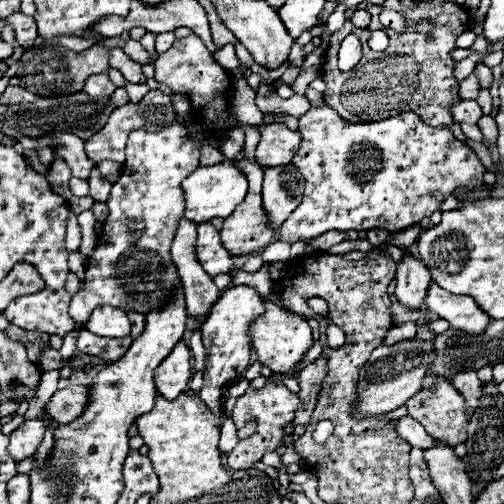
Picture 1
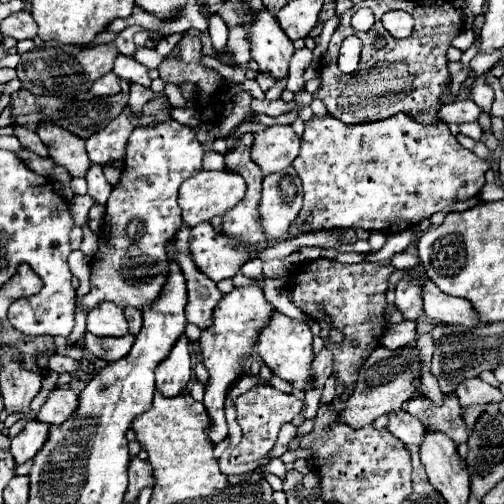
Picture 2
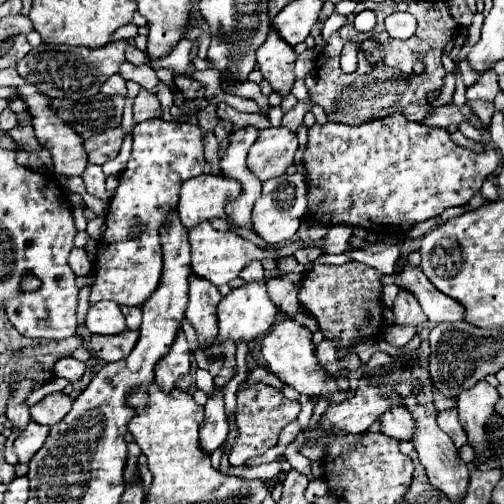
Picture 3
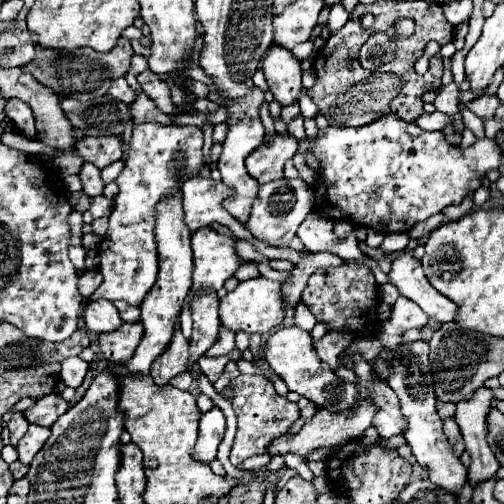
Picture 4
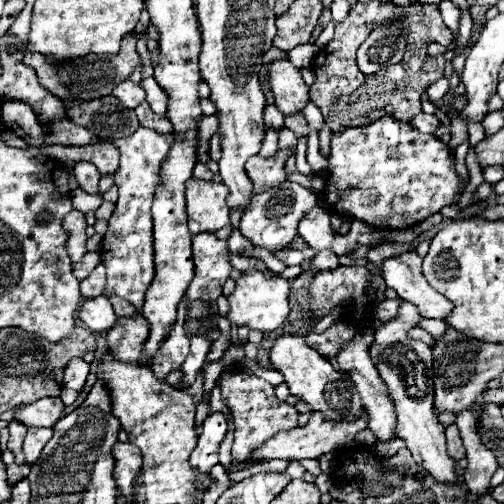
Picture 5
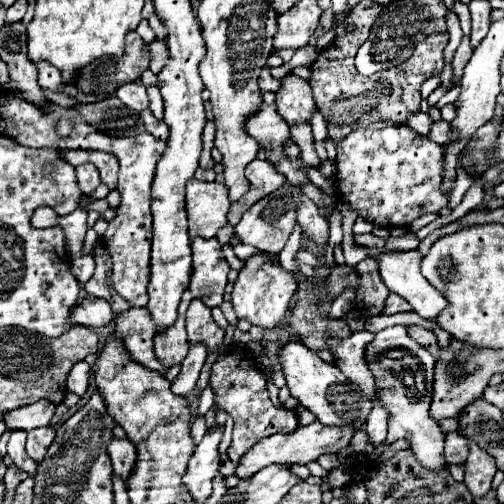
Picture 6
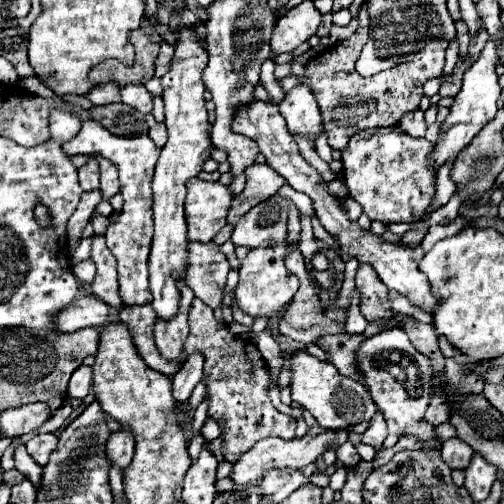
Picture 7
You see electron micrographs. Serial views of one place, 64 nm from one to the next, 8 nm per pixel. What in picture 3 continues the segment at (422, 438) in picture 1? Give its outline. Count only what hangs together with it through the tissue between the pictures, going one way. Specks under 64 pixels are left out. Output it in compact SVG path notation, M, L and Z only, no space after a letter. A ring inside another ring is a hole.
M390 406L380 416L380 422L382 422L380 432L396 440L412 440L412 432L416 432L416 422L412 420L412 414L404 406Z

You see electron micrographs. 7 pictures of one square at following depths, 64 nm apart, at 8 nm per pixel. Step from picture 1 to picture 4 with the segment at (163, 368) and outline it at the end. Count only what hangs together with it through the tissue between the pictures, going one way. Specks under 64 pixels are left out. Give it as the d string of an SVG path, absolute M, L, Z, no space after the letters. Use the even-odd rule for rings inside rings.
M176 326L170 346L162 356L158 356L158 360L154 360L150 376L158 386L166 386L174 376L186 370L188 370L188 340L182 336L180 328Z

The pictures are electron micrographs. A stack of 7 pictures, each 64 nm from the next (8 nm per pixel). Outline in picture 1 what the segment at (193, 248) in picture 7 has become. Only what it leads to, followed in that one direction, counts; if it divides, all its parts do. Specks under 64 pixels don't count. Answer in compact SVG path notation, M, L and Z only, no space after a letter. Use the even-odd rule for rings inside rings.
M210 222L198 224L196 258L210 276L220 274L220 272L230 272L232 268L232 256L222 246L220 232Z

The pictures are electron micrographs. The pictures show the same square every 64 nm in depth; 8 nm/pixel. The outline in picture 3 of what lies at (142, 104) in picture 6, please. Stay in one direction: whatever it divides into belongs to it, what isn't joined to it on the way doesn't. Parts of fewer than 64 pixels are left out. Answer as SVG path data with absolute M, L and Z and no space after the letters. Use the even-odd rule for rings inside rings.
M114 74L114 76L110 76L110 78L100 86L100 92L102 92L104 96L114 96L114 94L126 96L126 80L122 80L122 76Z

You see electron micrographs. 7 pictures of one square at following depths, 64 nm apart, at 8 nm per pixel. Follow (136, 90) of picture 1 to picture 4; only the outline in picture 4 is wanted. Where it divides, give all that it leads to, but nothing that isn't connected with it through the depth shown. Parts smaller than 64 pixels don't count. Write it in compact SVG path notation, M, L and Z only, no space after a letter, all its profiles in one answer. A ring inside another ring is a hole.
M144 92L138 94L138 98L132 102L130 106L130 112L132 112L132 118L134 118L134 124L140 124L140 122L160 122L160 124L172 124L170 116L164 114L156 102L146 96Z

